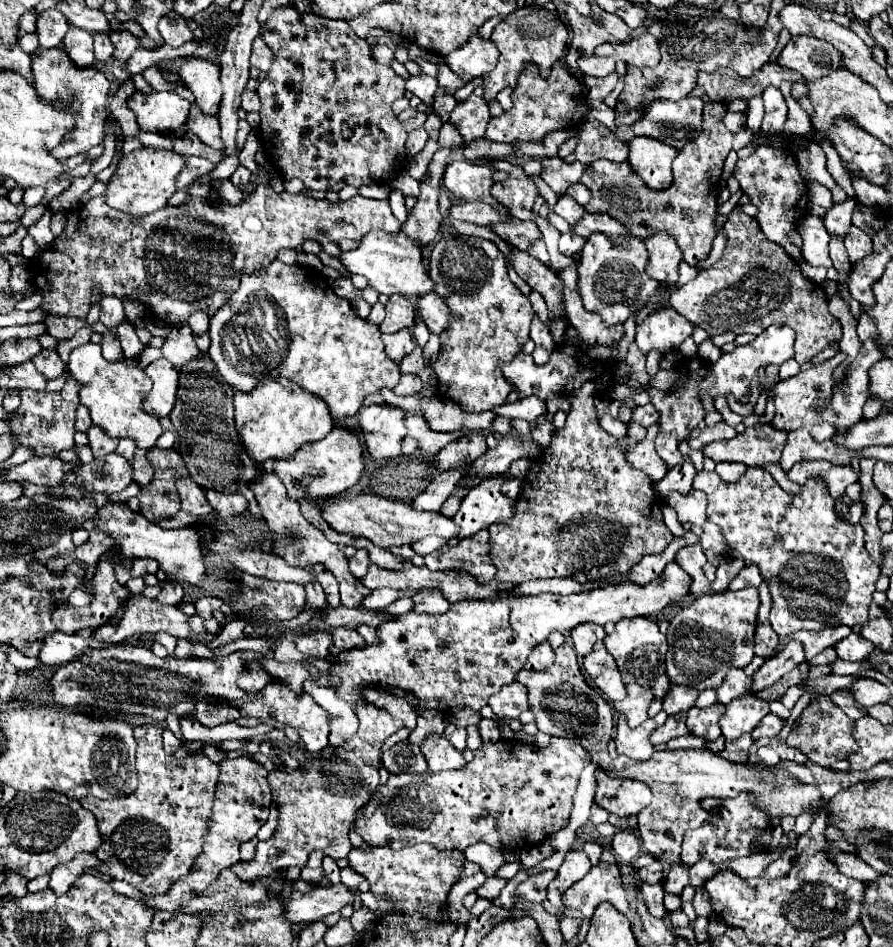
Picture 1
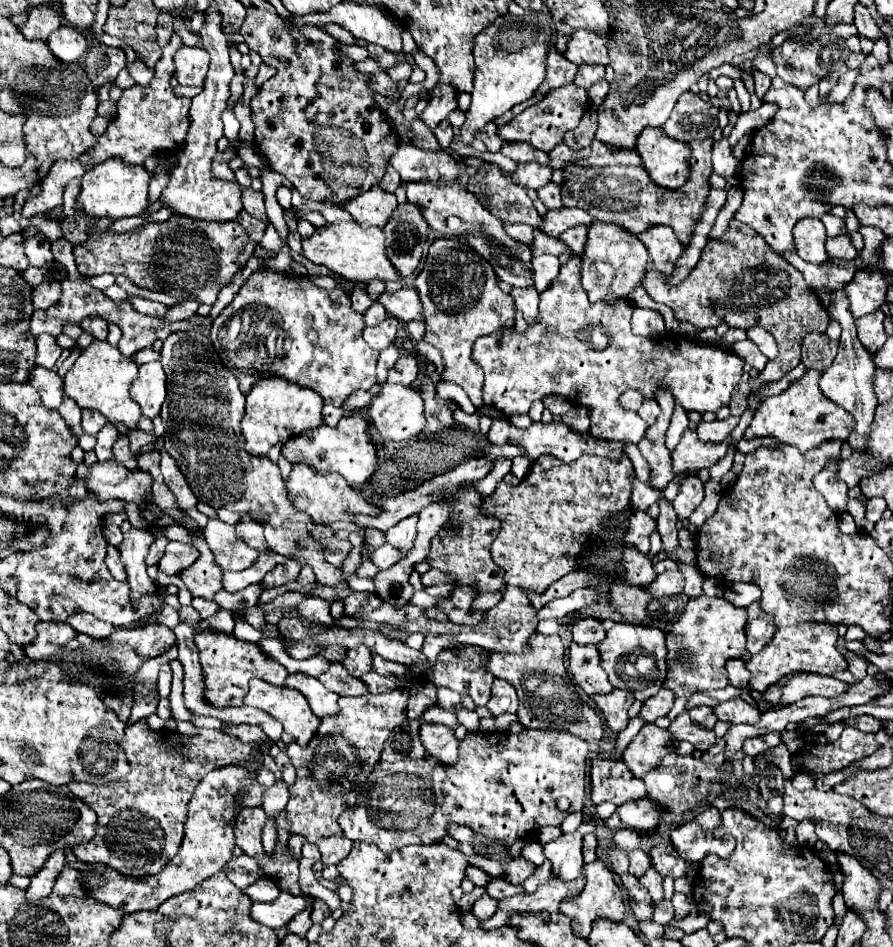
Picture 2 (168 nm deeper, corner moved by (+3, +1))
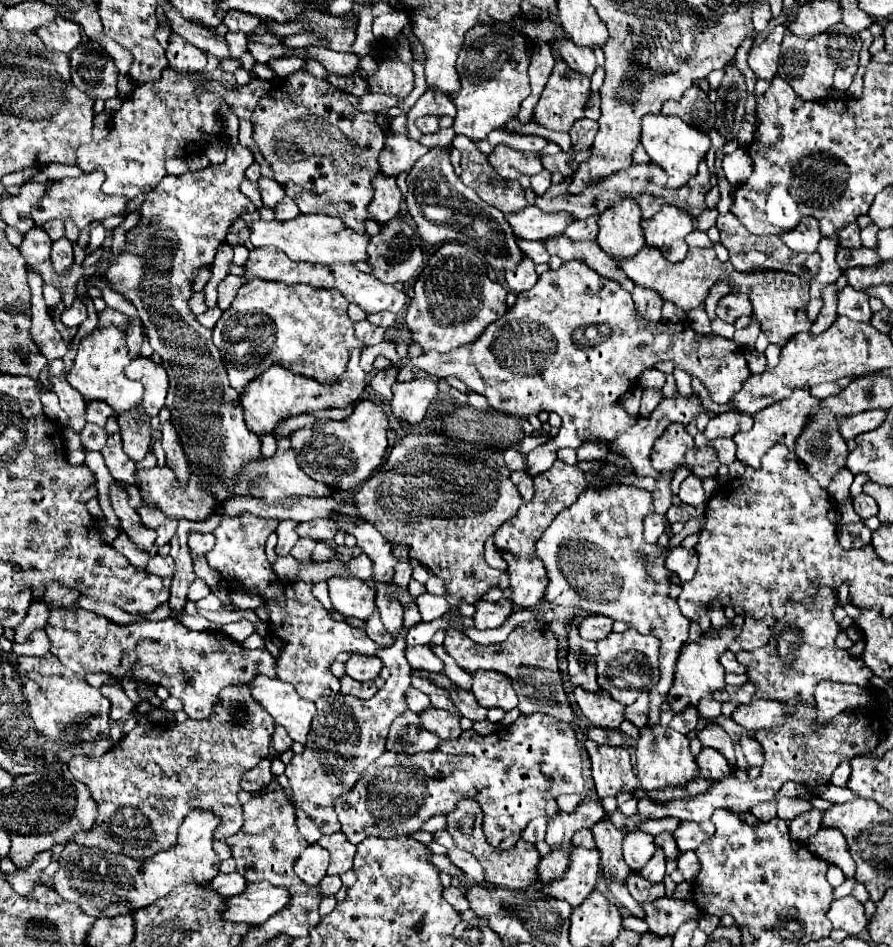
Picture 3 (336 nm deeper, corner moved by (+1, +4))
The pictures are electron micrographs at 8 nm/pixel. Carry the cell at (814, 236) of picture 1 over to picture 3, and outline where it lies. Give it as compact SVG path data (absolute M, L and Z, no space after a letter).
M804 217L792 231L786 231L784 235L780 235L780 239L794 251L814 253L822 239L820 225L814 217Z

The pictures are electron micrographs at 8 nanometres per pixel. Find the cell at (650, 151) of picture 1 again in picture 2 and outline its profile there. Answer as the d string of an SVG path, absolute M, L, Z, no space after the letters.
M644 128L636 142L636 152L652 178L662 188L680 188L688 178L688 144L670 140L662 128Z

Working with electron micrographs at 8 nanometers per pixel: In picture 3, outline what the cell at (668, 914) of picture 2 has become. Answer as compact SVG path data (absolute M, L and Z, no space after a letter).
M630 871L626 877L626 887L638 903L654 903L656 899L664 897L664 883L652 883L644 879L640 871Z

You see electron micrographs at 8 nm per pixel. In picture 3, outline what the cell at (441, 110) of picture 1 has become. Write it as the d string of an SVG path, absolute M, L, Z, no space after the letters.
M424 115L424 117L418 117L414 121L414 125L426 135L426 133L436 133L438 131L438 117L434 115Z

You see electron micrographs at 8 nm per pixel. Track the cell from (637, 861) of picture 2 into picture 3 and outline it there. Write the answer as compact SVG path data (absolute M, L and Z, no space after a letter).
M634 831L624 837L624 861L630 869L642 869L654 855L654 837L646 831Z

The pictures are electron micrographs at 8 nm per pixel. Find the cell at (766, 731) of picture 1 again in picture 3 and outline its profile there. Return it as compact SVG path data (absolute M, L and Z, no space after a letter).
M742 737L740 741L742 749L744 749L744 757L748 761L750 767L760 767L764 763L764 751L762 751L762 745L756 741L756 739L748 739L748 737Z

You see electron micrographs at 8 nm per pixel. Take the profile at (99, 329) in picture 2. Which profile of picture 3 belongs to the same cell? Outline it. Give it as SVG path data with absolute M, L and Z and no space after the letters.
M78 297L74 299L72 307L64 309L62 315L60 315L60 321L62 321L66 327L78 327L84 319L86 319L86 307L84 307L84 303L82 303Z

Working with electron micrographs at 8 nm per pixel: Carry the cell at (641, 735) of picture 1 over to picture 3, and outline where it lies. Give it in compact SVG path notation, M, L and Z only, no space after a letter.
M642 729L640 739L638 739L638 749L636 749L636 771L640 779L640 789L642 791L658 791L666 787L684 787L690 781L698 777L698 765L696 757L690 753L688 747L688 737L674 731L656 731L656 729Z

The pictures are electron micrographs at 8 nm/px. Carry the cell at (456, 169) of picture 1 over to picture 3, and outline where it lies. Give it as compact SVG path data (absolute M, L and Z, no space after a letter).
M402 133L386 135L384 149L380 153L380 171L386 173L388 177L396 177L402 171L408 171L424 153L426 153L424 145L408 139Z

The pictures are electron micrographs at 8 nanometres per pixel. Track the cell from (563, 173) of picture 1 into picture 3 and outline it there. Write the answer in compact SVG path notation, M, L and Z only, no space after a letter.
M496 145L494 151L488 155L488 163L504 179L520 179L522 175L532 177L544 169L538 153L516 151L508 145Z

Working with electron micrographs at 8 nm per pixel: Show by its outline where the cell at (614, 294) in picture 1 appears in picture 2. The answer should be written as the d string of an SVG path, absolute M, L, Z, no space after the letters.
M594 220L594 224L588 230L588 240L582 250L582 286L588 292L590 302L606 302L614 304L618 300L626 300L630 292L638 286L642 286L642 280L646 276L646 268L650 264L648 250L636 236L628 236L622 228L616 228L616 224L604 224Z

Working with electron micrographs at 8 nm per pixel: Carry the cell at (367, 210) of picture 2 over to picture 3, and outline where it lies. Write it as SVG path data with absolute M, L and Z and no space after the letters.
M382 173L374 177L372 185L374 185L374 199L370 203L370 213L378 223L386 223L398 215L402 193L396 185L396 177L386 177Z

